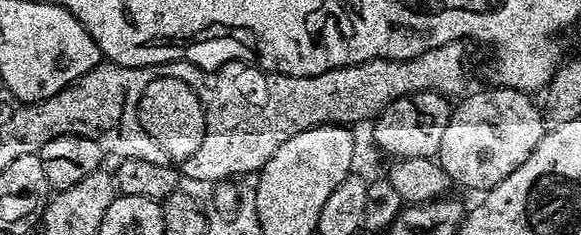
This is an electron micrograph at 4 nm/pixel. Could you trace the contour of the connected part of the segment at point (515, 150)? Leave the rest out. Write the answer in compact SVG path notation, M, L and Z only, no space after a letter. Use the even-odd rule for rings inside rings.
M489 88L471 97L463 96L463 101L453 106L448 127L444 127L444 135L440 138L436 160L455 186L463 185L466 189L479 191L496 187L496 183L508 179L508 175L512 175L512 171L516 171L516 167L520 167L520 163L536 151L540 139L548 131L548 125L542 122L542 113L534 106L535 98L531 94L520 89Z

